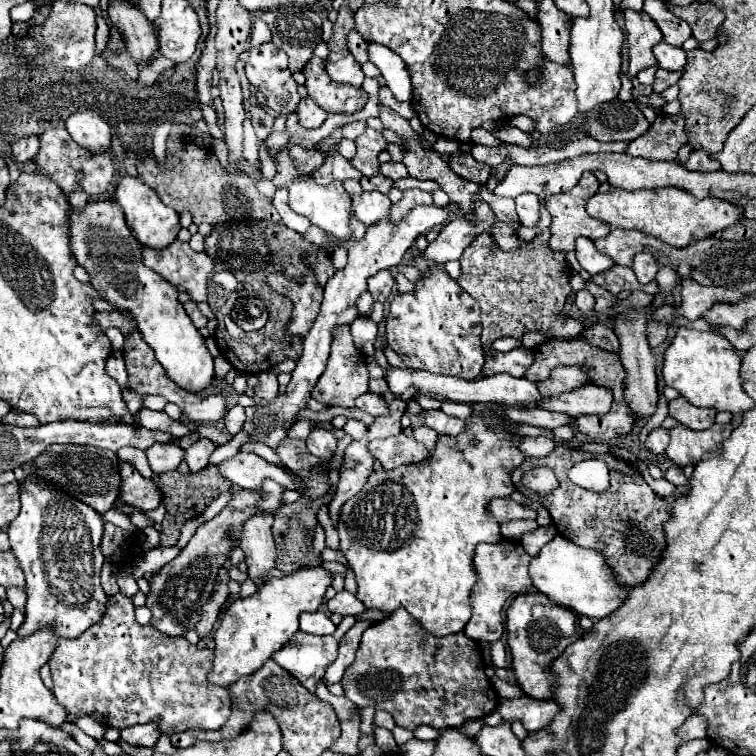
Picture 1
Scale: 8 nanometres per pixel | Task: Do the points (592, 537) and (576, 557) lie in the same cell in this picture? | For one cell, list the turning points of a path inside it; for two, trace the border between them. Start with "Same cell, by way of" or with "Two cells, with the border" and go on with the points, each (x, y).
Two cells, with the border (557, 535), (567, 538), (578, 546), (600, 551), (604, 554), (605, 559), (608, 559), (613, 575)

